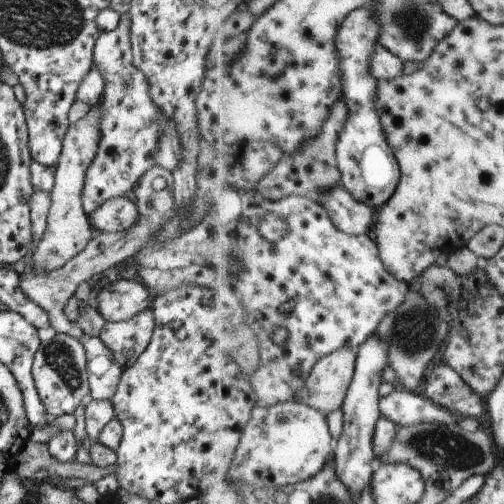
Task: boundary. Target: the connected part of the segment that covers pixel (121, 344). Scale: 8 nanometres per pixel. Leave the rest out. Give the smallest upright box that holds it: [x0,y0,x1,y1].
[98,308,156,367]

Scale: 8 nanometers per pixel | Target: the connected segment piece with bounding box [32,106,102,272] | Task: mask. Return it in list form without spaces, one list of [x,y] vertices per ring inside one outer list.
[[[91,106],[88,113],[76,123],[69,123],[62,141],[62,150],[56,167],[55,183],[50,191],[52,204],[48,211],[44,236],[32,252],[34,272],[52,272],[80,254],[95,231],[84,212],[81,192],[88,166],[92,164],[100,142],[100,106]]]

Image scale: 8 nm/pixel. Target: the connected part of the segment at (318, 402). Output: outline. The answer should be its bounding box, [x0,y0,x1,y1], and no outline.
[300,347,359,415]

